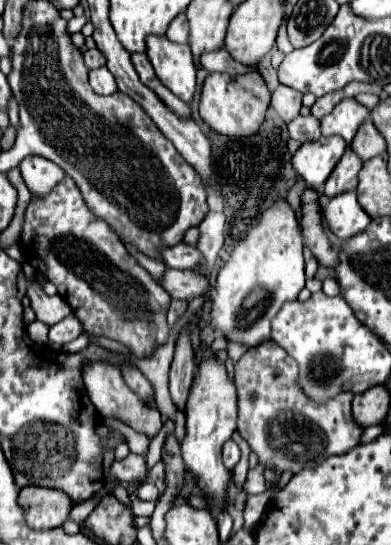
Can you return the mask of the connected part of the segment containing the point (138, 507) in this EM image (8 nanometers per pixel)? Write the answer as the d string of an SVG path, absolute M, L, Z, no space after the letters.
M132 486L128 492L132 492L130 494L130 500L132 500L132 512L134 514L144 514L146 518L152 518L152 510L156 508L156 502L142 502L142 500L138 500L136 496L134 496L134 490L136 490L136 486Z

